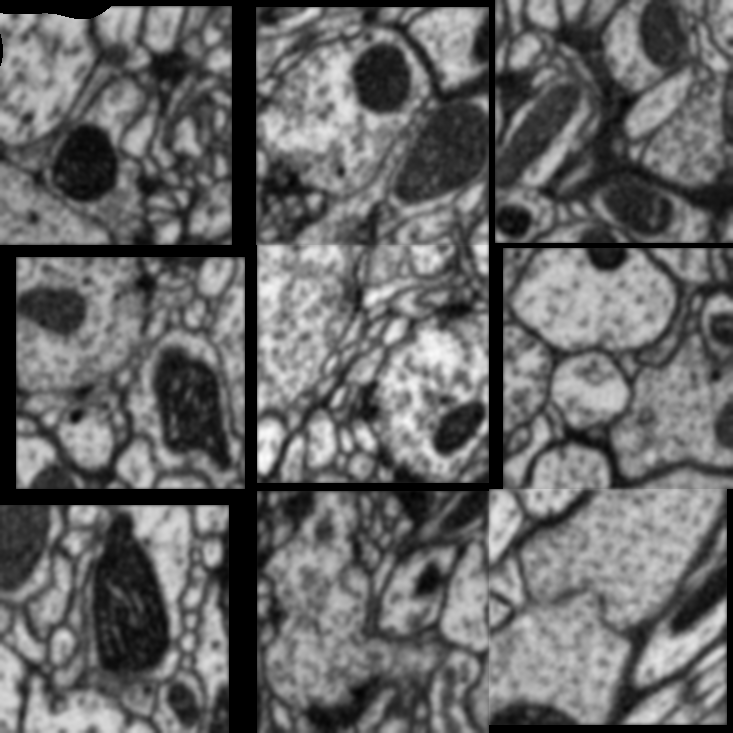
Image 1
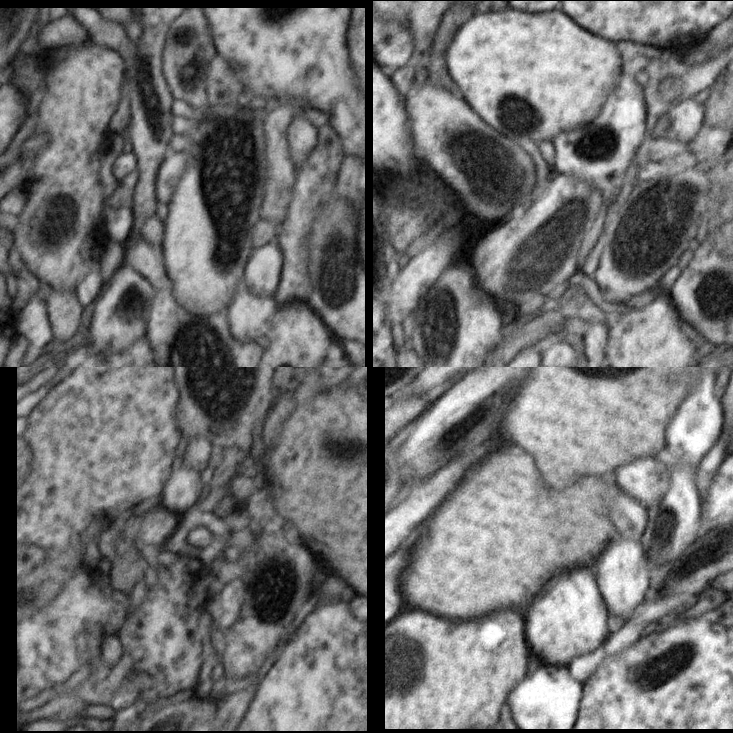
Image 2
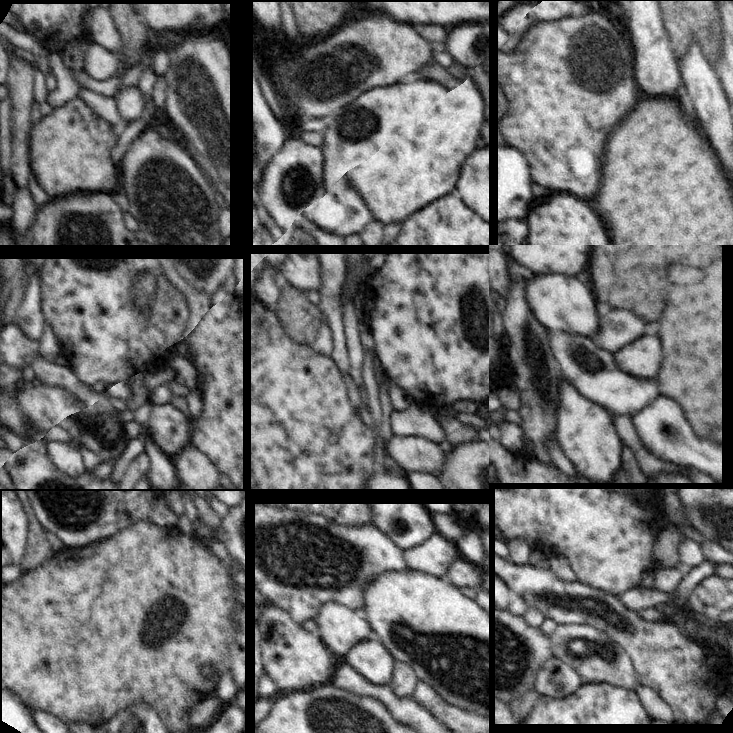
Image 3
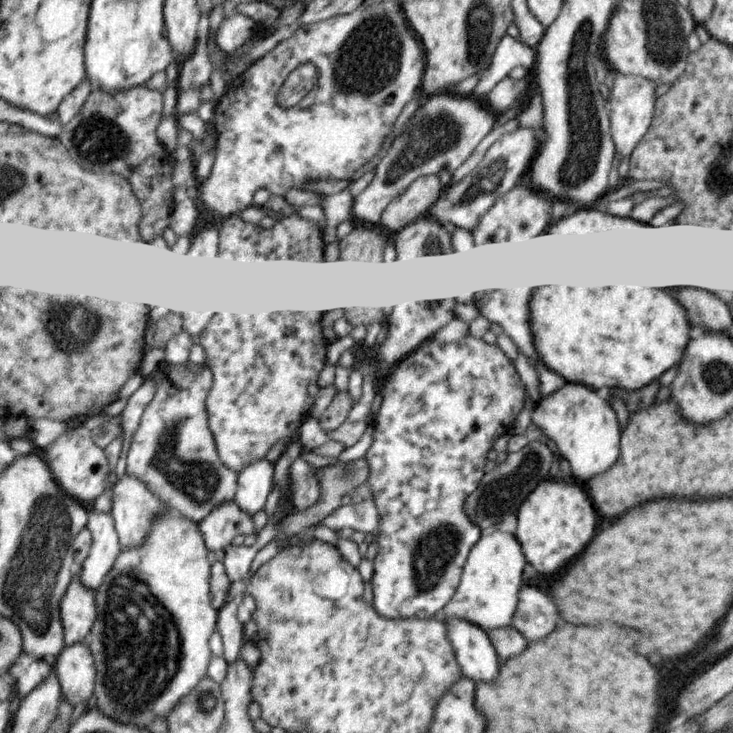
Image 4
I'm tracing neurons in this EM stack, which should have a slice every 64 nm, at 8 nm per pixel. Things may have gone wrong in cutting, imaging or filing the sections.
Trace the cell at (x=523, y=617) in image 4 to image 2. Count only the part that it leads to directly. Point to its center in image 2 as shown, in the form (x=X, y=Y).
(x=630, y=519)

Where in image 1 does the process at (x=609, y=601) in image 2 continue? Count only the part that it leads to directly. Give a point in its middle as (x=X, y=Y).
(x=494, y=517)

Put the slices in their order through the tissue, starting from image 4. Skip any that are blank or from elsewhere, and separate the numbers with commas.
4, 1, 3, 2

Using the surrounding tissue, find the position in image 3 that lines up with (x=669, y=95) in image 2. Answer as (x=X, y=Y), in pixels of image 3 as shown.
(x=327, y=263)

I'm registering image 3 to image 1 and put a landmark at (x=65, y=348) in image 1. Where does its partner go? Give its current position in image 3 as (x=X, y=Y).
(x=204, y=626)

